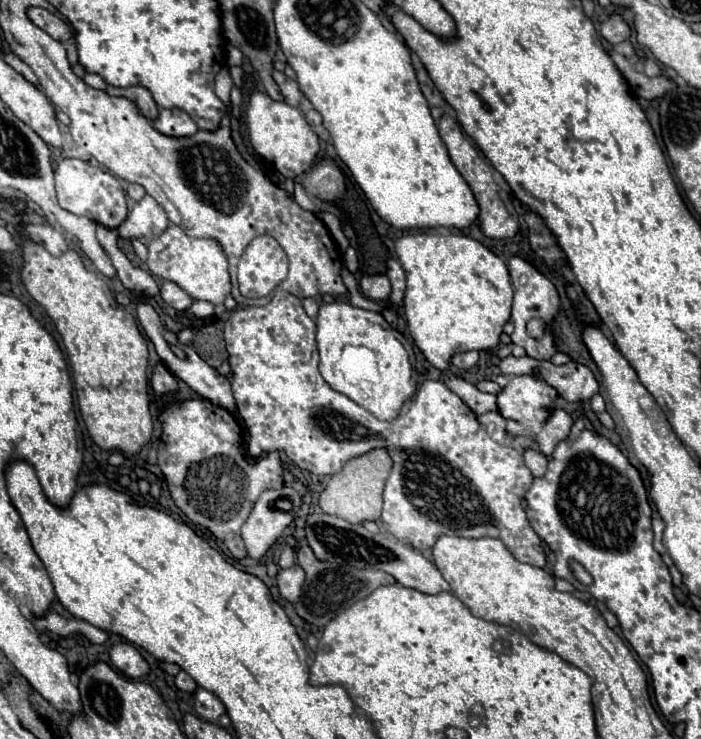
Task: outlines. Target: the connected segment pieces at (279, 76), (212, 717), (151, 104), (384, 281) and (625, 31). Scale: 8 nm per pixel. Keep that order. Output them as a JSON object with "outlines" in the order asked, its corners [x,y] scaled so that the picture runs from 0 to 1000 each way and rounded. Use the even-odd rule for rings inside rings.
{"outlines":[[[[389,97],[389,108],[395,111],[395,116],[401,119],[401,127],[407,130],[407,138],[409,141],[415,141],[415,143],[427,143],[427,135],[429,135],[429,122],[427,122],[427,116],[424,116],[424,111],[421,108],[415,108],[415,106],[409,106],[404,97]]],[[[281,931],[278,936],[278,963],[285,972],[298,977],[310,977],[315,966],[321,966],[318,950],[292,931]]],[[[153,116],[153,127],[158,130],[178,130],[178,133],[187,133],[204,157],[210,157],[213,162],[221,162],[224,157],[224,141],[215,130],[215,124],[210,124],[210,119],[204,116],[187,116],[187,119],[164,119],[164,116]]],[[[549,371],[518,372],[512,380],[514,392],[529,406],[552,406],[558,395],[555,376]]],[[[872,19],[869,27],[863,32],[857,32],[857,46],[860,51],[869,57],[869,60],[883,60],[883,57],[892,57],[897,54],[900,49],[900,38],[897,32],[883,22],[883,19]]]]}

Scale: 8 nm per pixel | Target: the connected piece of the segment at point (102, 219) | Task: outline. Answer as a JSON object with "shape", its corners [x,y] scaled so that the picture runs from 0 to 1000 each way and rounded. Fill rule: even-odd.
{"shape":[[[93,214],[78,227],[78,254],[81,254],[81,271],[84,279],[110,290],[124,292],[127,298],[150,306],[150,309],[170,309],[173,300],[181,295],[181,271],[178,260],[170,249],[170,244],[118,217],[110,214]]]}

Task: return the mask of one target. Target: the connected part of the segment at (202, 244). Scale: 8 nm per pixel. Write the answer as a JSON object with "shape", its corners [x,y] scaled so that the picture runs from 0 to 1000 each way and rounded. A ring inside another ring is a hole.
{"shape":[[[244,303],[227,322],[213,325],[210,360],[215,371],[244,379],[258,387],[275,406],[295,406],[301,411],[315,411],[330,395],[327,357],[310,325],[301,322],[272,322],[255,306]]]}

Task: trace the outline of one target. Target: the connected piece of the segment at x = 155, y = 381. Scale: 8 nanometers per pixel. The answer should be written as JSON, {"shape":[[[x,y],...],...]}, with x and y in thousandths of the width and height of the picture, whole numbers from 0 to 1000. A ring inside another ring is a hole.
{"shape":[[[227,490],[218,501],[218,512],[215,512],[218,528],[221,530],[250,530],[252,528],[252,514],[250,509]]]}

